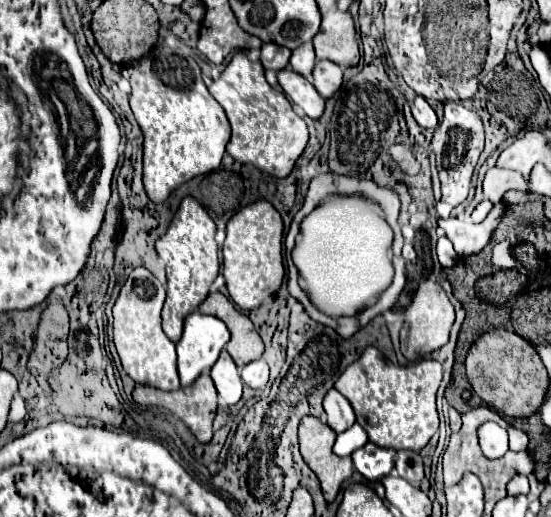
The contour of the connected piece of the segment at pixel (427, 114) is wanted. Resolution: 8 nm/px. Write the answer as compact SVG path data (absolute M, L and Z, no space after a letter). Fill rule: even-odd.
M415 97L415 101L413 101L413 117L425 129L431 129L431 127L437 125L437 115L435 115L433 107L423 97Z

